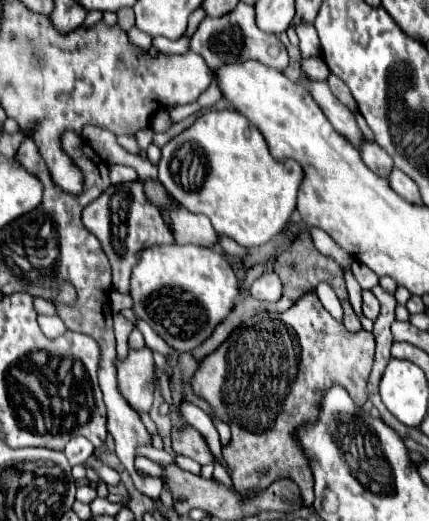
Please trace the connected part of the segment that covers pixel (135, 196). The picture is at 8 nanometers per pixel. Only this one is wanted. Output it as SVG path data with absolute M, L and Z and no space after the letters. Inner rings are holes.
M140 179L130 181L130 183L120 183L120 185L110 185L96 201L92 201L90 205L84 207L82 211L82 223L86 225L88 231L96 233L104 253L110 259L110 267L112 267L112 279L114 279L114 287L120 293L130 293L130 275L132 275L132 267L138 263L140 259L140 251L148 245L168 245L168 243L176 243L172 231L164 225L160 211L156 209L154 203L148 201L146 193L144 193L144 183ZM114 195L122 195L122 203L120 209L114 213L110 207L110 201ZM122 223L126 225L126 235L122 235Z

